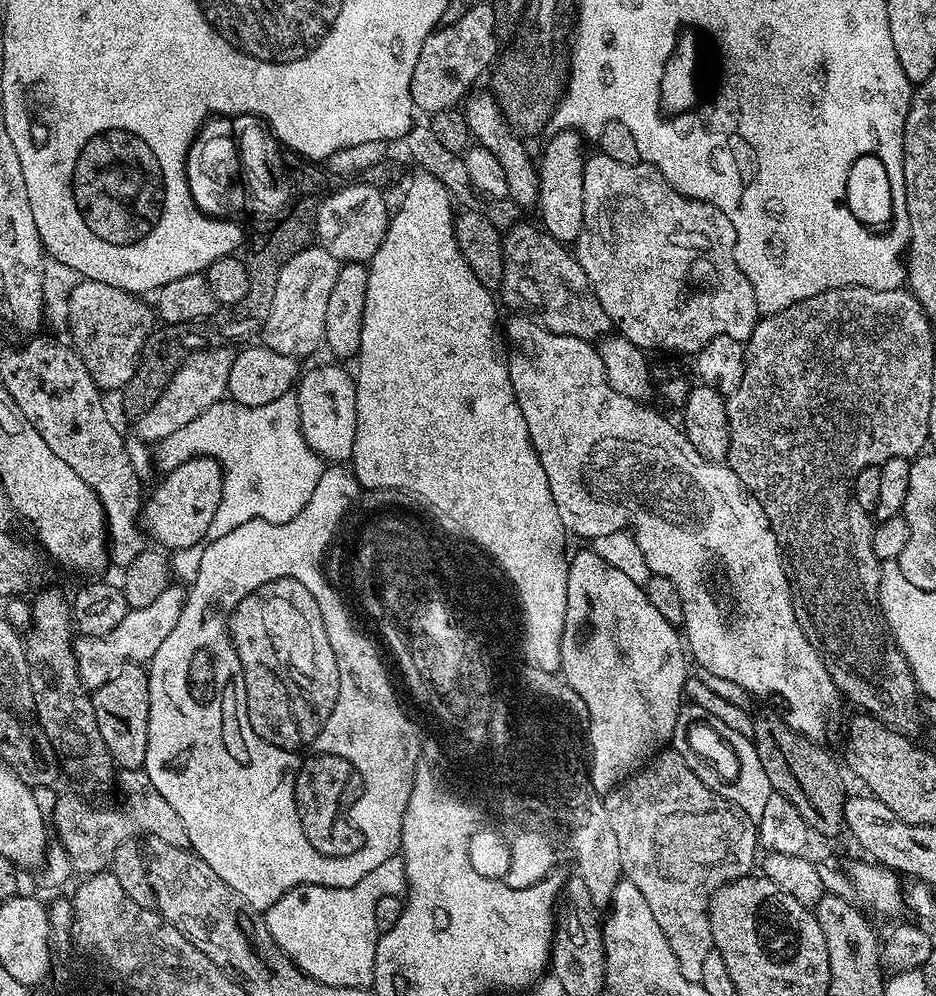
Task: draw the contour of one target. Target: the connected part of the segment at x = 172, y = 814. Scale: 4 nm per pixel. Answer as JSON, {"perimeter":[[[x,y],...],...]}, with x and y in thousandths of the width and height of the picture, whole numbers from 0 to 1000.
{"perimeter":[[[135,771],[127,776],[128,779],[128,795],[132,798],[132,804],[129,805],[128,811],[114,811],[111,807],[97,807],[94,803],[89,803],[85,799],[65,798],[61,805],[61,811],[58,816],[58,824],[60,823],[60,831],[58,827],[58,835],[64,838],[64,847],[68,850],[67,858],[76,867],[76,874],[87,881],[93,882],[103,876],[110,876],[116,870],[122,861],[122,853],[126,853],[126,849],[130,849],[130,845],[142,842],[145,835],[154,835],[155,840],[168,839],[173,841],[173,845],[182,845],[182,849],[190,849],[191,851],[202,850],[201,838],[199,837],[199,828],[194,826],[194,820],[186,814],[186,809],[182,809],[182,805],[177,805],[177,801],[173,801],[173,797],[169,797],[169,793],[165,790],[165,785],[160,785],[160,781],[147,771]]]}

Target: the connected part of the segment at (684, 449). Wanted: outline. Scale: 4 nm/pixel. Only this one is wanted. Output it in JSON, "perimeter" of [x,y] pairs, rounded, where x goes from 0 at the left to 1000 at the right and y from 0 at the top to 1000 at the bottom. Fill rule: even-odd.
{"perimeter":[[[547,319],[541,325],[541,352],[543,355],[543,370],[545,371],[545,388],[549,388],[549,400],[558,412],[558,420],[562,420],[562,432],[566,432],[566,444],[579,464],[579,472],[583,472],[583,484],[588,484],[588,496],[592,500],[592,508],[596,508],[596,520],[600,520],[600,528],[604,535],[615,538],[625,538],[625,543],[630,544],[649,534],[665,534],[673,532],[676,542],[679,543],[682,552],[686,552],[686,560],[690,560],[690,568],[698,578],[710,578],[720,584],[720,592],[724,592],[724,600],[729,600],[729,612],[731,613],[730,638],[733,640],[733,651],[739,659],[749,667],[752,675],[763,677],[767,681],[776,681],[780,685],[788,685],[788,689],[799,692],[804,700],[813,699],[822,703],[822,708],[828,709],[833,718],[850,735],[873,745],[879,744],[880,734],[885,731],[885,718],[889,710],[895,704],[895,696],[874,653],[865,649],[861,637],[857,637],[857,629],[853,629],[853,620],[848,616],[846,607],[846,590],[842,586],[842,575],[835,557],[835,551],[814,508],[801,496],[801,492],[784,476],[777,465],[767,462],[755,462],[737,448],[730,433],[722,430],[705,414],[691,410],[691,405],[683,402],[668,400],[660,396],[656,388],[645,374],[643,359],[636,344],[601,337],[582,331],[578,325],[564,319]]]}

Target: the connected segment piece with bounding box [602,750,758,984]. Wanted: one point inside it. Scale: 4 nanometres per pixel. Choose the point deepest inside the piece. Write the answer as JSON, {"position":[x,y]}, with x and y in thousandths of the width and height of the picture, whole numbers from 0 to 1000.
{"position":[719,835]}

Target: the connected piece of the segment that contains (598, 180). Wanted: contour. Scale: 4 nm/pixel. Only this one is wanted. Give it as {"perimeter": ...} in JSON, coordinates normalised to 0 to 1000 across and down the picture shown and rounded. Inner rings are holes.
{"perimeter":[[[640,155],[629,156],[625,160],[622,191],[624,192],[624,230],[620,238],[615,240],[613,256],[619,261],[626,279],[632,285],[639,303],[643,303],[643,311],[647,311],[647,315],[654,320],[657,332],[661,336],[677,343],[677,347],[689,351],[698,349],[701,353],[736,353],[736,355],[748,353],[750,347],[754,347],[754,343],[759,343],[759,339],[767,339],[767,335],[776,335],[776,339],[788,339],[798,343],[808,322],[813,320],[814,314],[806,299],[806,287],[801,287],[801,279],[797,279],[797,275],[793,275],[793,271],[784,259],[786,232],[780,219],[776,219],[776,215],[771,215],[771,211],[749,201],[739,201],[724,191],[720,191],[716,187],[716,183],[712,183],[712,179],[707,179],[707,175],[697,165],[687,163],[666,165],[656,163],[656,159],[647,159]],[[722,329],[731,329],[731,333],[735,337],[722,337]]]}

